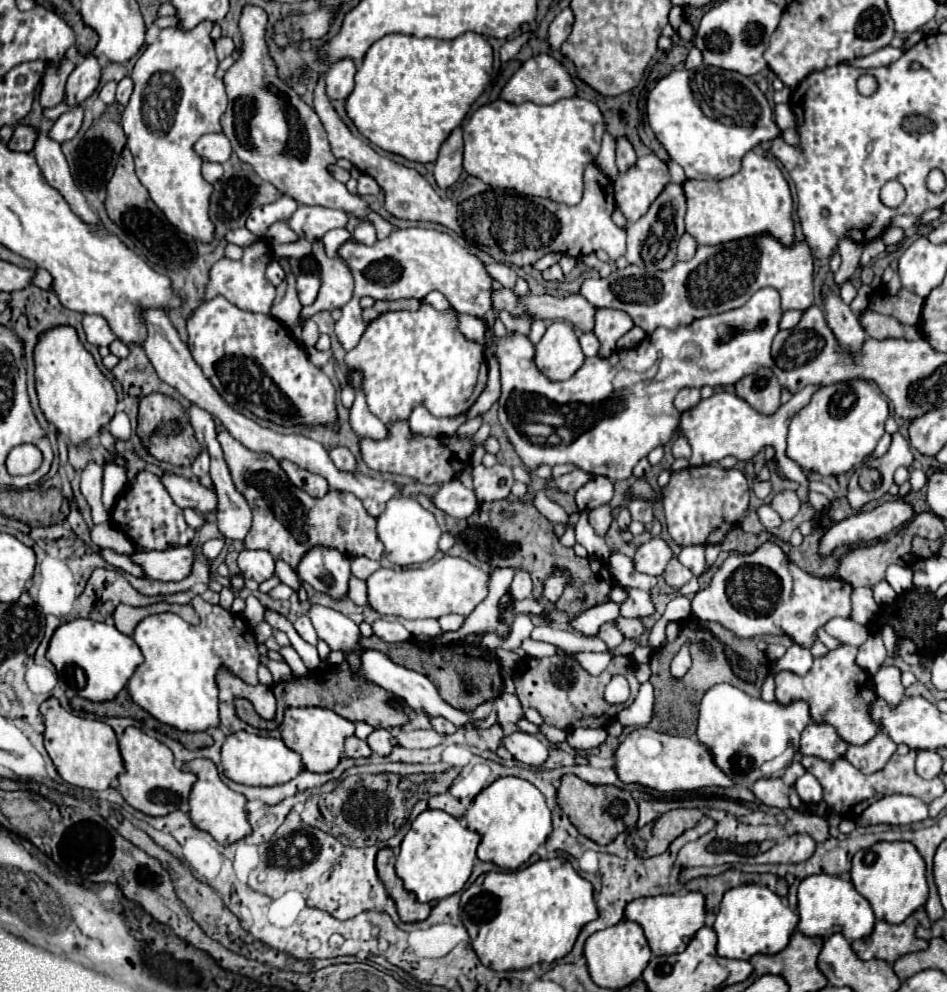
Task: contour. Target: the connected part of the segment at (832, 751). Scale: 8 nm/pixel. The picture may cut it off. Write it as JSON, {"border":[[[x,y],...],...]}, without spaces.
{"border":[[[811,722],[801,734],[799,754],[815,756],[821,760],[837,760],[847,754],[849,744],[839,738],[837,730],[827,722]]]}

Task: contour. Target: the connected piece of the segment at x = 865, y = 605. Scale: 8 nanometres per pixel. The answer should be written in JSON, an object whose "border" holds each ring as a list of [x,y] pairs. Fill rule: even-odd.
{"border":[[[871,588],[853,590],[853,596],[851,596],[851,620],[853,622],[859,622],[861,626],[867,626],[877,610],[879,610],[879,606],[873,600]]]}

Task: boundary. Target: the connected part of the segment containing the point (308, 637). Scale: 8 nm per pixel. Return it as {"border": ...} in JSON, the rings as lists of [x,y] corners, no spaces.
{"border":[[[301,616],[301,618],[297,618],[293,626],[295,626],[295,630],[299,632],[299,636],[301,636],[305,642],[317,646],[317,632],[315,632],[315,628],[313,628],[309,616]]]}

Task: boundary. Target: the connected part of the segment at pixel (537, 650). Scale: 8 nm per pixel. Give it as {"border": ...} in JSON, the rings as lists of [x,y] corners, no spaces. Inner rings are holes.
{"border":[[[531,638],[523,640],[521,648],[525,650],[525,654],[529,654],[533,658],[545,658],[545,656],[553,656],[553,654],[565,654],[557,646],[551,646],[551,644],[545,644],[545,642],[535,642]]]}

